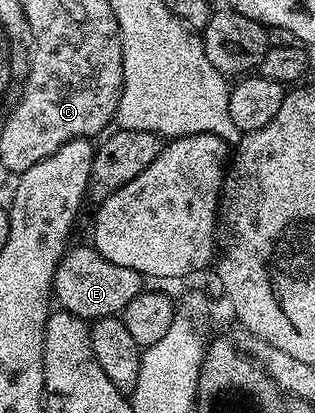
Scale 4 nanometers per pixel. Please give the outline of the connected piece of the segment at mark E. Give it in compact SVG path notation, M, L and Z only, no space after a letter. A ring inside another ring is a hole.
M93 246L78 247L67 250L54 274L52 299L61 310L72 313L76 317L93 321L121 316L122 311L144 289L144 276L136 269L128 269L124 265L112 265L94 250Z

